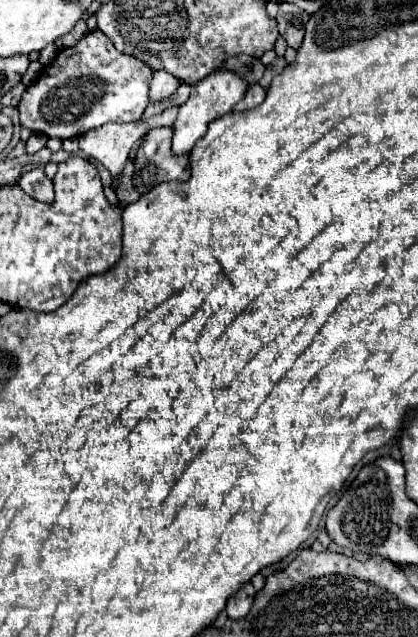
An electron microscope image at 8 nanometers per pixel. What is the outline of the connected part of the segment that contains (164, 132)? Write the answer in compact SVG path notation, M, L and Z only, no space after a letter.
M158 127L146 133L142 145L136 151L136 171L132 177L134 187L140 195L148 193L160 183L168 181L188 181L188 155L182 159L170 155L170 127Z

